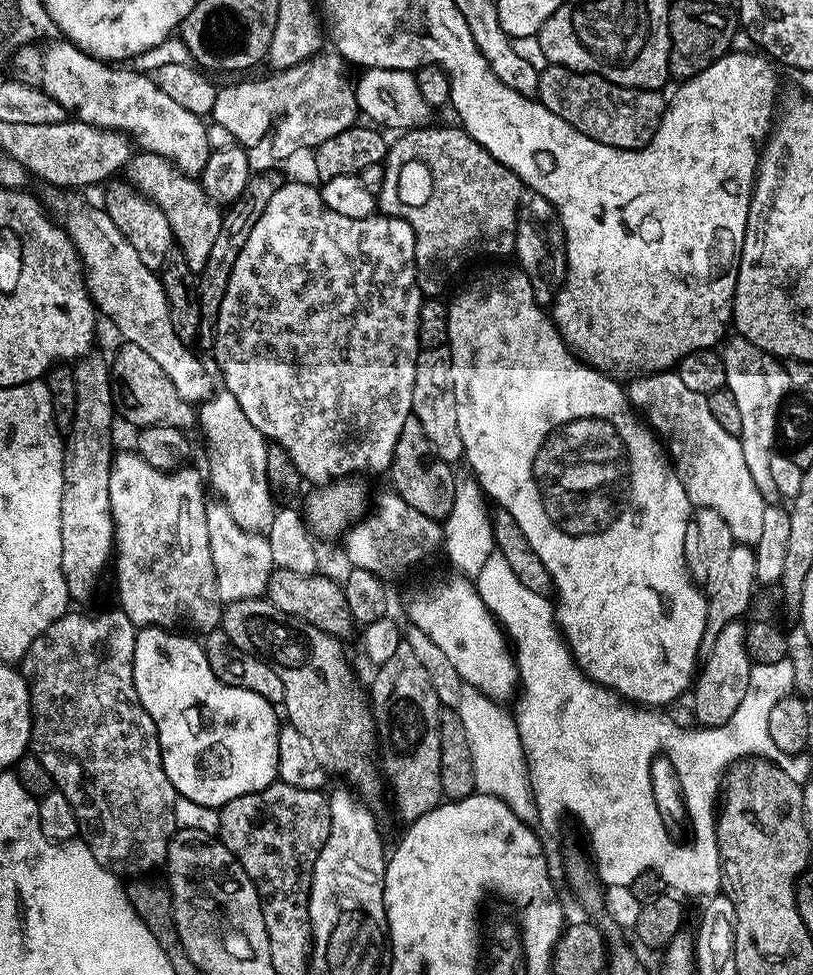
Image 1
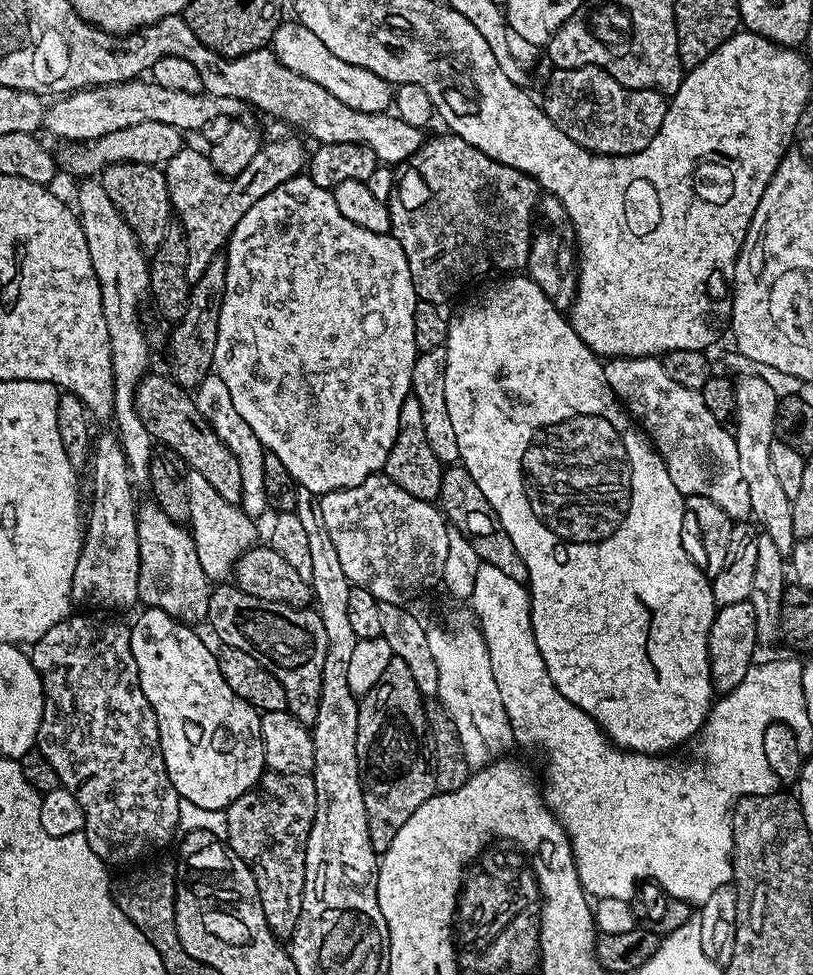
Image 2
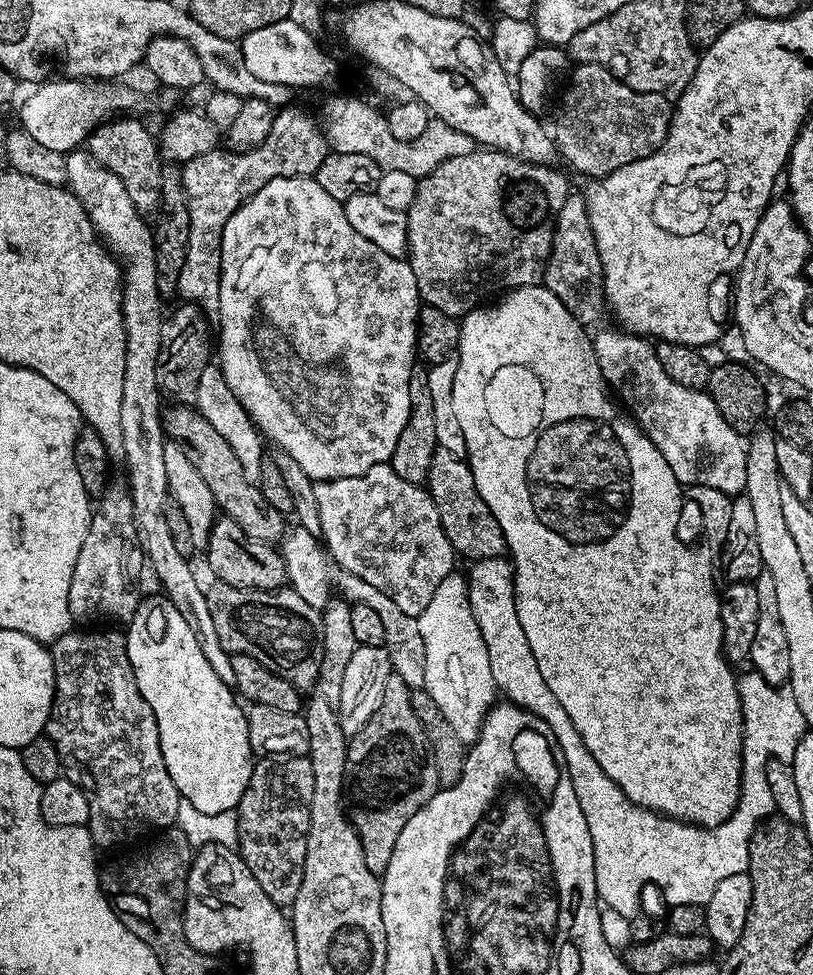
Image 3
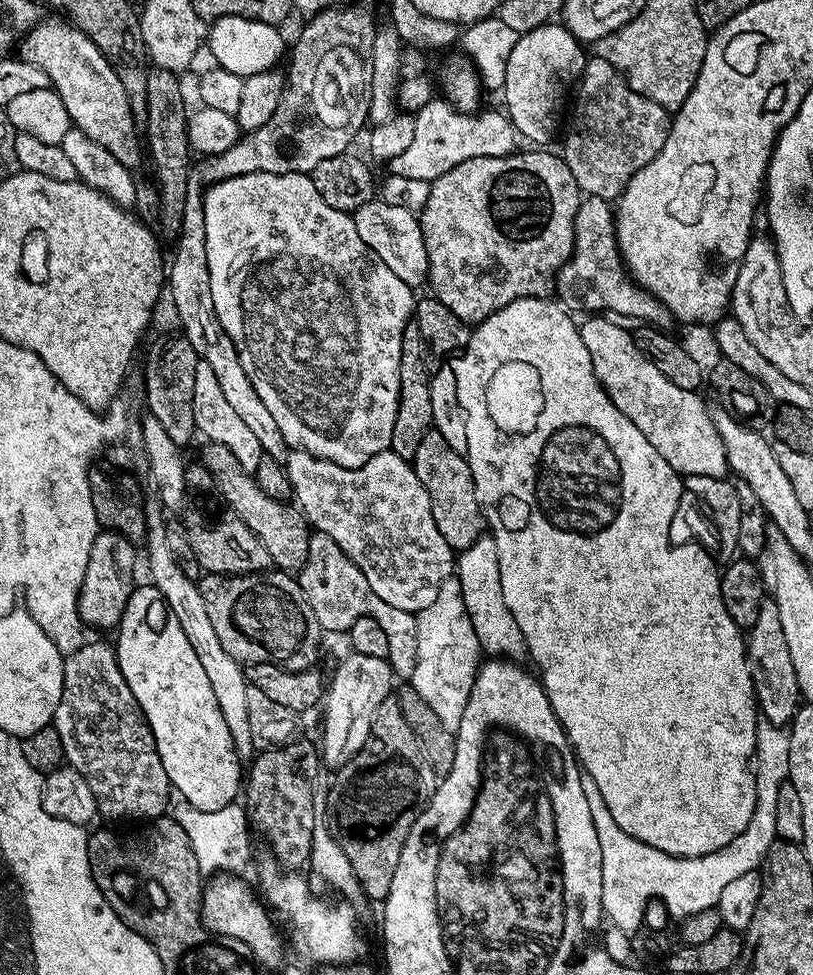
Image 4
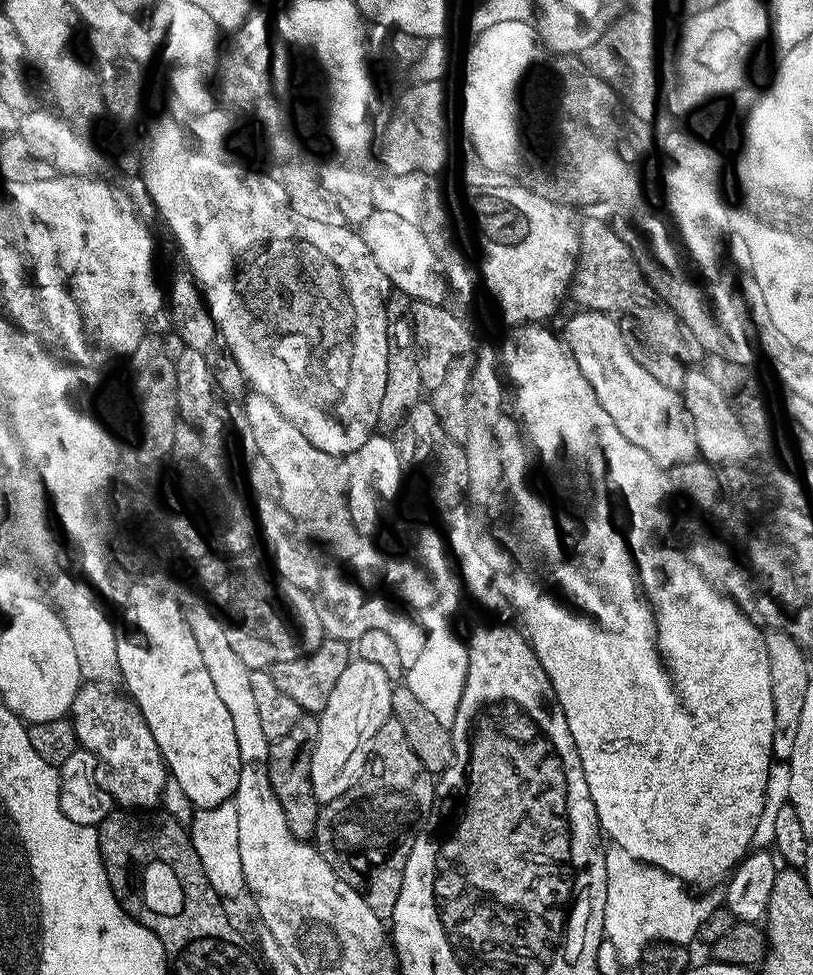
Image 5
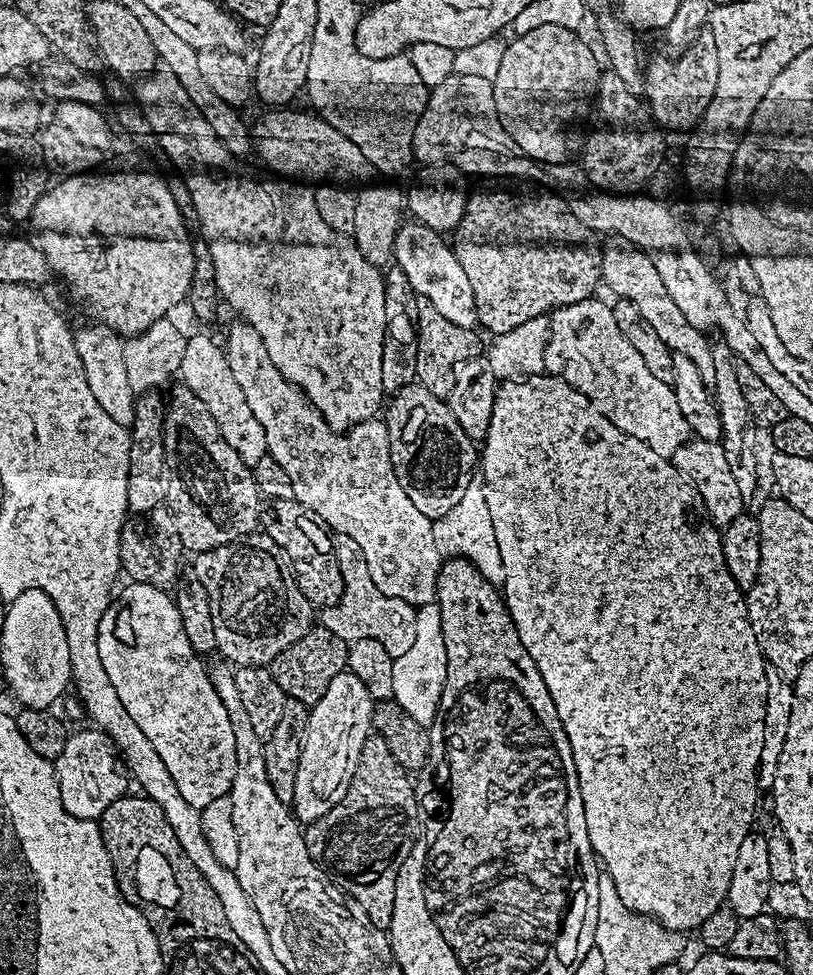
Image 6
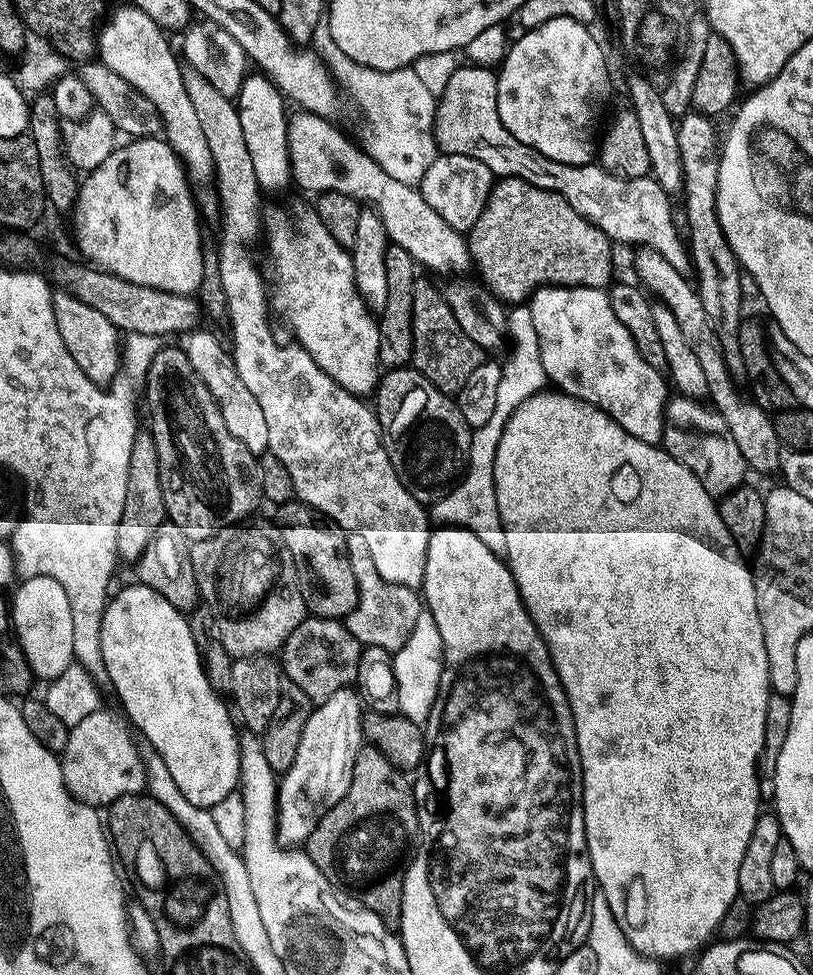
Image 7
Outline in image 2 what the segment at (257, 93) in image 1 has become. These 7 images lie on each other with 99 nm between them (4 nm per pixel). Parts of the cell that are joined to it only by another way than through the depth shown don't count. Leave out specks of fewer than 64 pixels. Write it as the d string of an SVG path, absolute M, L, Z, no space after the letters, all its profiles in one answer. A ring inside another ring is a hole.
M144 78L127 80L121 84L89 86L67 93L63 98L47 105L43 127L49 128L60 140L87 142L99 136L111 134L114 130L124 130L142 122L162 122L176 127L184 134L188 131L199 133L215 116L241 115L241 101L225 96L215 98L201 94L182 94L180 90L166 90Z

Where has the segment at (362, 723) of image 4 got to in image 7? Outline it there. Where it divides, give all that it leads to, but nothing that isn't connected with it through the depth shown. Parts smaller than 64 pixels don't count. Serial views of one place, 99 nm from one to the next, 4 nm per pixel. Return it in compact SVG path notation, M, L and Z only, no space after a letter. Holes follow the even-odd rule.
M352 690L335 692L333 696L313 707L306 722L306 730L302 730L302 742L298 742L298 755L294 757L294 766L290 766L290 770L283 773L279 781L276 823L280 826L288 824L292 832L307 833L311 825L321 820L343 798L352 781L356 755L362 747L362 700L355 691L348 691Z

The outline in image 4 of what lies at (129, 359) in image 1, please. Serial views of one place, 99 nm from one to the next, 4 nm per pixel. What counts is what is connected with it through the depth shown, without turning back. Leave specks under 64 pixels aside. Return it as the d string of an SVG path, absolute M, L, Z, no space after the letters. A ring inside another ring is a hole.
M208 442L205 445L198 456L199 463L204 464L206 470L210 470L216 483L216 490L222 494L230 510L234 510L234 514L238 514L238 518L242 518L242 522L250 526L258 542L266 546L272 563L277 569L289 574L295 573L303 566L307 558L310 525L304 519L304 513L291 503L275 500L270 498L270 494L265 494L258 486L255 475L242 470L238 458L234 458L234 453L226 450L226 446L215 442Z

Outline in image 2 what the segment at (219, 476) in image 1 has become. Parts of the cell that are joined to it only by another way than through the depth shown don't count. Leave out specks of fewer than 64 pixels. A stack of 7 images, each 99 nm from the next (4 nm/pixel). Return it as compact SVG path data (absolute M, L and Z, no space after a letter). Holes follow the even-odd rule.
M209 374L194 390L194 399L198 410L202 410L202 414L210 422L214 434L218 434L218 438L228 447L230 454L238 458L238 470L242 470L239 507L246 515L259 518L263 512L269 511L266 490L262 486L262 458L266 451L264 443L258 438L258 434L254 434L254 430L250 430L249 424L242 419L242 414L238 414L238 409L234 407L230 398L230 390L226 390L226 382L222 382L220 376Z

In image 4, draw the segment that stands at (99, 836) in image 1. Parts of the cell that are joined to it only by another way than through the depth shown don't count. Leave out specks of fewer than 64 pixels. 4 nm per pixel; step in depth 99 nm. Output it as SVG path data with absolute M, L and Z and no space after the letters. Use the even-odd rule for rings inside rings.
M86 642L78 650L64 656L64 689L56 707L54 727L62 740L67 767L78 770L78 774L86 778L101 817L151 822L169 811L168 795L174 792L172 783L168 780L166 766L162 766L148 719L138 706L130 686L126 686L126 678L122 678L116 650L111 643Z

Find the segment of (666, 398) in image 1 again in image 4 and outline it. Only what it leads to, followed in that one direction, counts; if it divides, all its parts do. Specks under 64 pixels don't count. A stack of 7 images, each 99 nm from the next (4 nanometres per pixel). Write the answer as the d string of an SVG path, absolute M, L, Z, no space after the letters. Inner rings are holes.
M612 318L585 320L588 321L580 324L582 343L586 346L586 350L590 350L590 362L594 366L594 374L601 388L614 402L614 406L618 406L618 410L622 410L622 414L626 414L626 418L630 418L630 422L638 426L650 442L650 446L654 446L654 450L658 450L658 454L662 454L662 458L666 458L666 462L670 462L670 466L675 472L679 472L681 477L694 474L727 477L730 469L726 446L714 426L710 408L699 400L699 395L690 390L682 390L682 386L674 386L674 382L670 382L666 374L662 374L662 370L658 370L658 366L654 366L654 362L650 362L646 354L642 354L642 350L636 344L635 335L620 325L623 323Z

